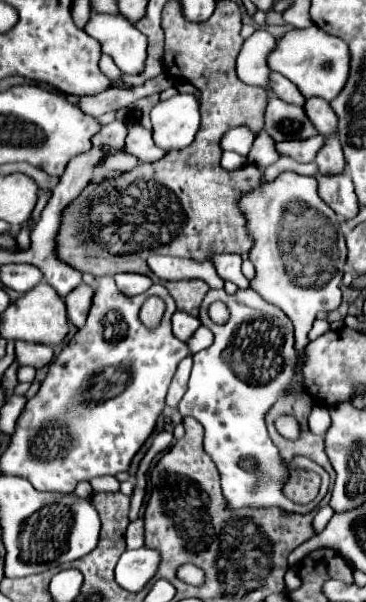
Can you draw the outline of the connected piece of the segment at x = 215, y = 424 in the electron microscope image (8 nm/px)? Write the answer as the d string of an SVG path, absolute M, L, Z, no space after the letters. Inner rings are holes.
M209 290L201 310L199 320L213 332L215 342L197 352L193 356L193 372L189 380L189 390L181 398L177 410L181 416L193 416L199 420L205 428L205 452L215 462L219 476L221 476L221 490L223 498L227 502L227 508L239 510L239 508L269 508L277 506L285 512L297 512L307 514L311 512L329 492L329 474L315 464L309 458L296 456L287 468L281 464L279 452L275 444L271 442L265 426L265 414L275 404L275 400L285 394L285 390L291 384L291 378L295 376L297 368L297 354L295 354L295 338L293 338L293 324L291 320L273 304L265 302L255 290L237 290L237 294L227 294L225 290ZM221 300L227 302L227 308L231 312L229 322L223 326L215 324L207 316L207 308L211 302ZM265 354L281 354L277 358L267 358L275 362L265 362ZM267 364L267 366L265 366ZM271 364L271 366L269 366ZM233 372L233 380L227 380ZM251 456L259 464L259 474L241 470L237 466L239 458ZM290 468L315 470L323 484L317 494L317 498L305 506L293 504L283 494L283 484L287 479Z

